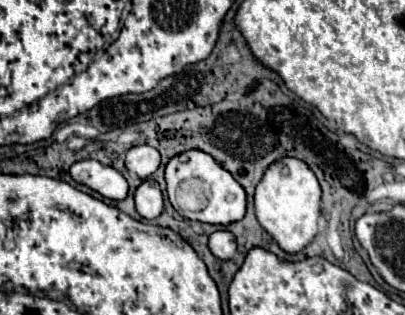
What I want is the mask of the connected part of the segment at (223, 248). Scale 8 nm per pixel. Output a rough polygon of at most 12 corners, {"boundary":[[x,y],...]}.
{"boundary":[[228,230],[210,234],[208,248],[220,260],[236,254],[236,238]]}

